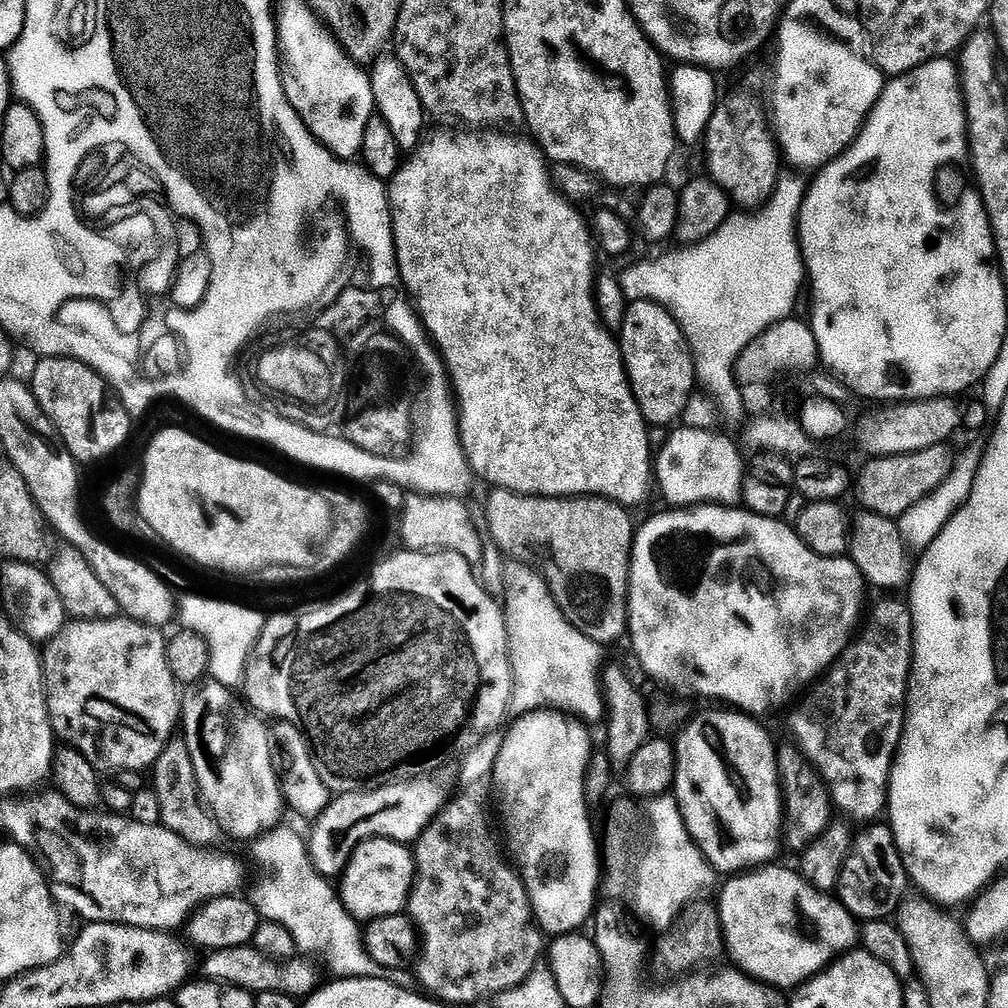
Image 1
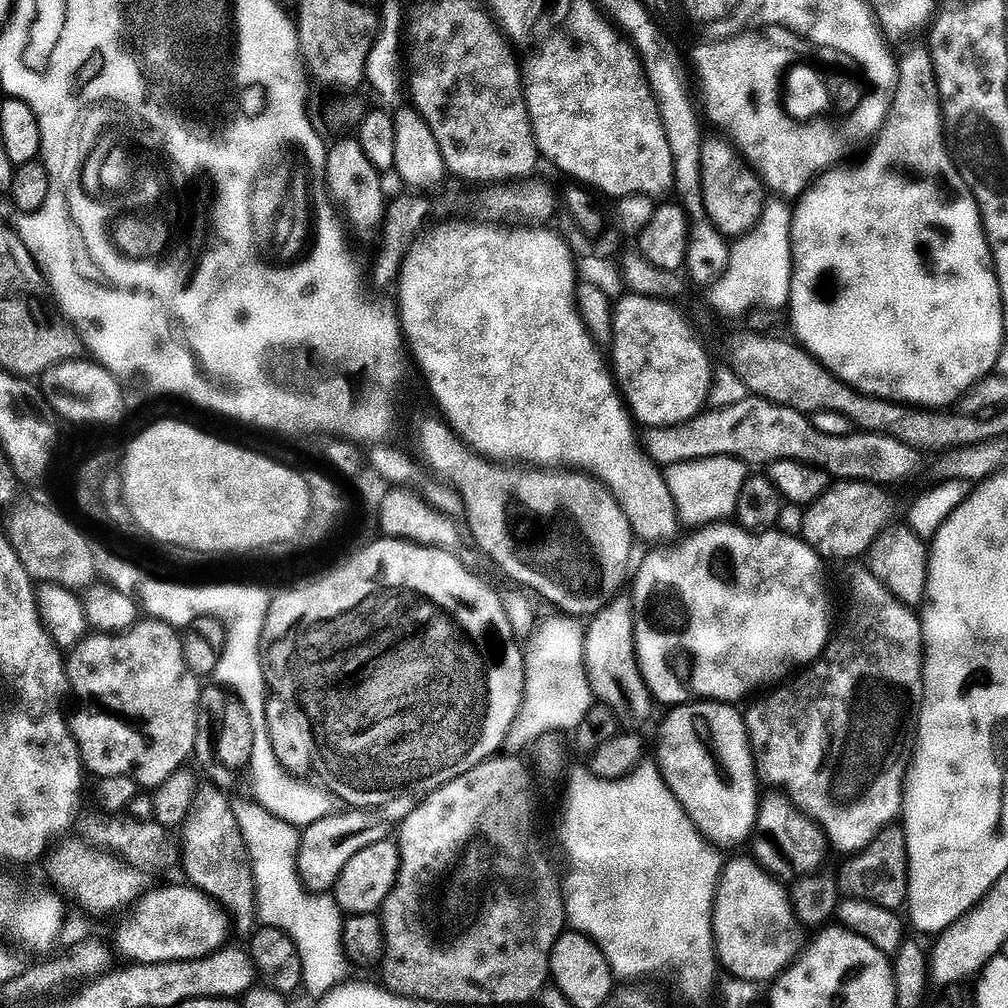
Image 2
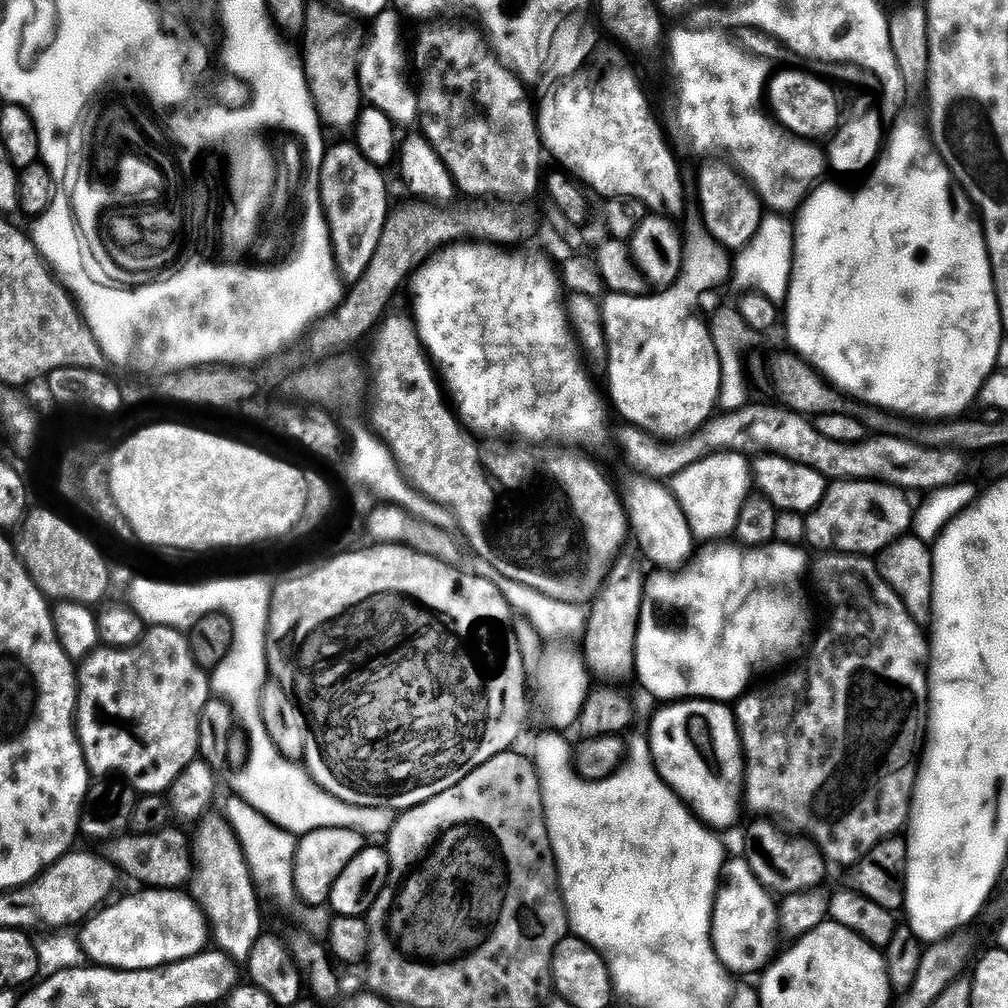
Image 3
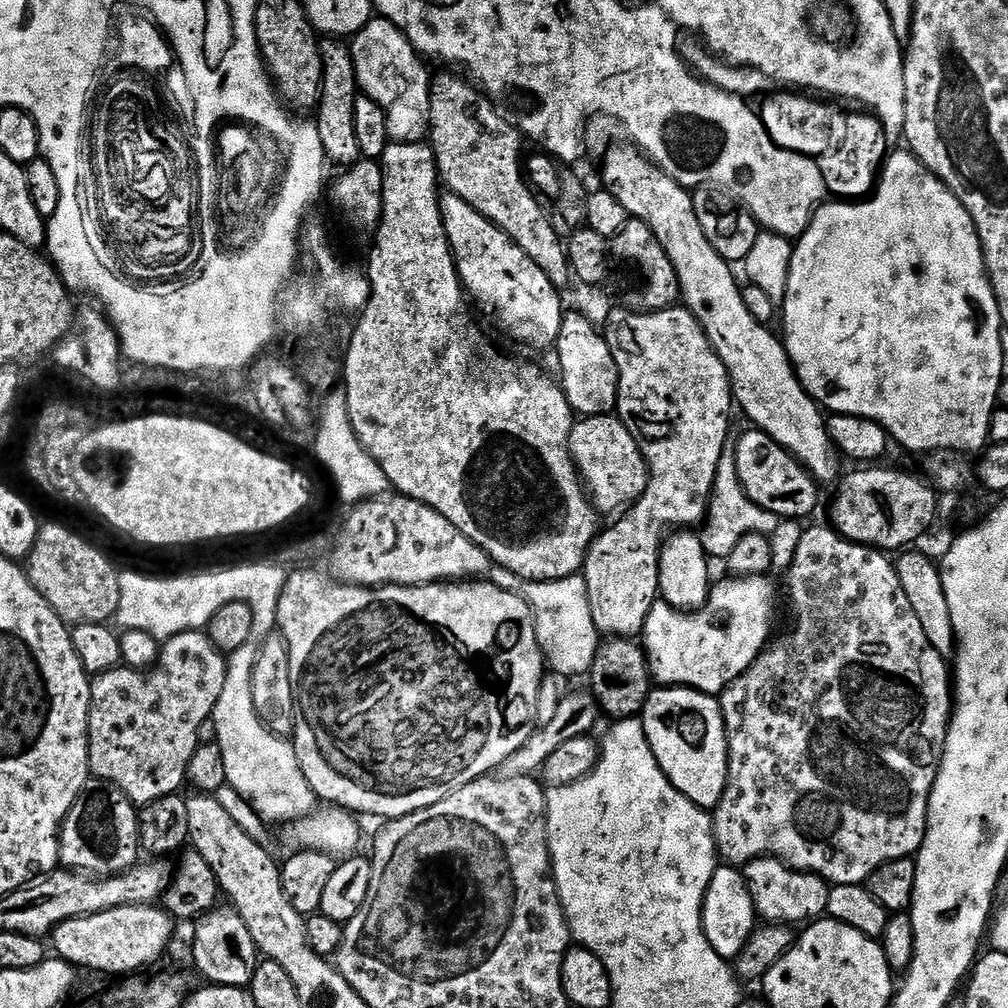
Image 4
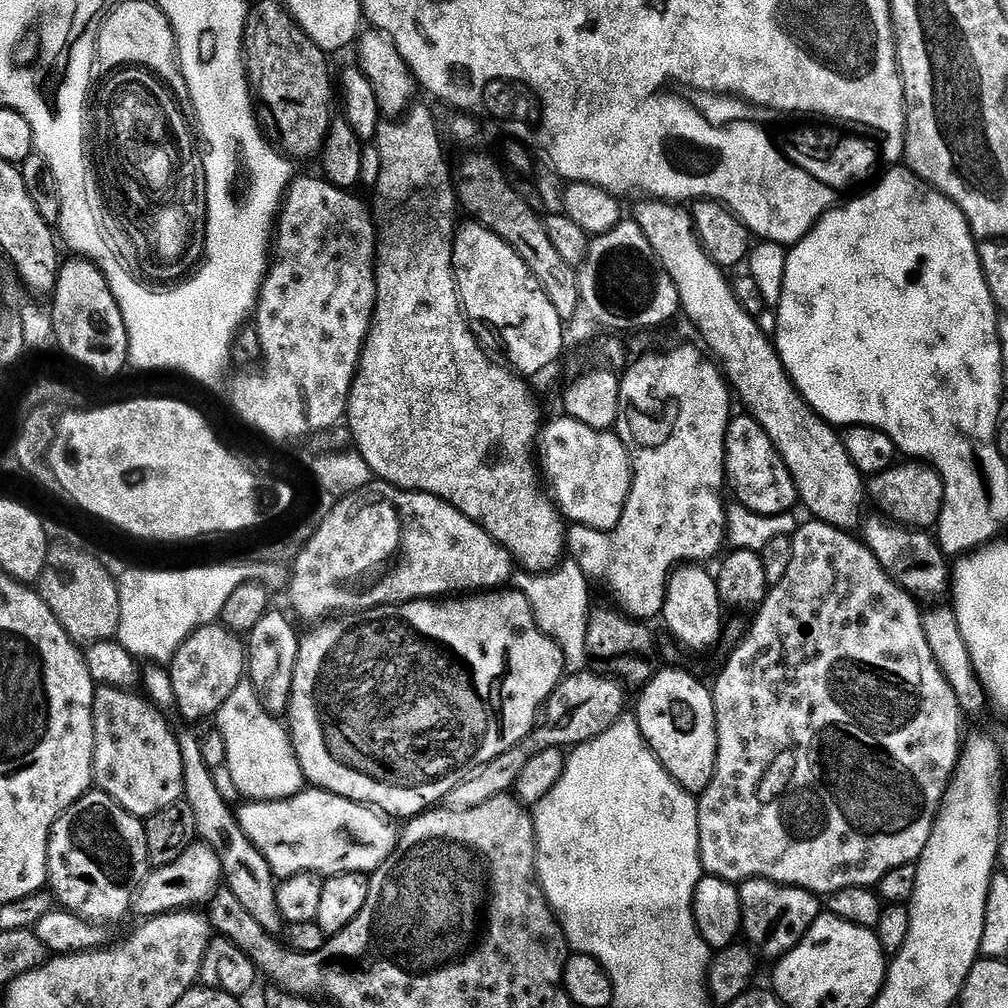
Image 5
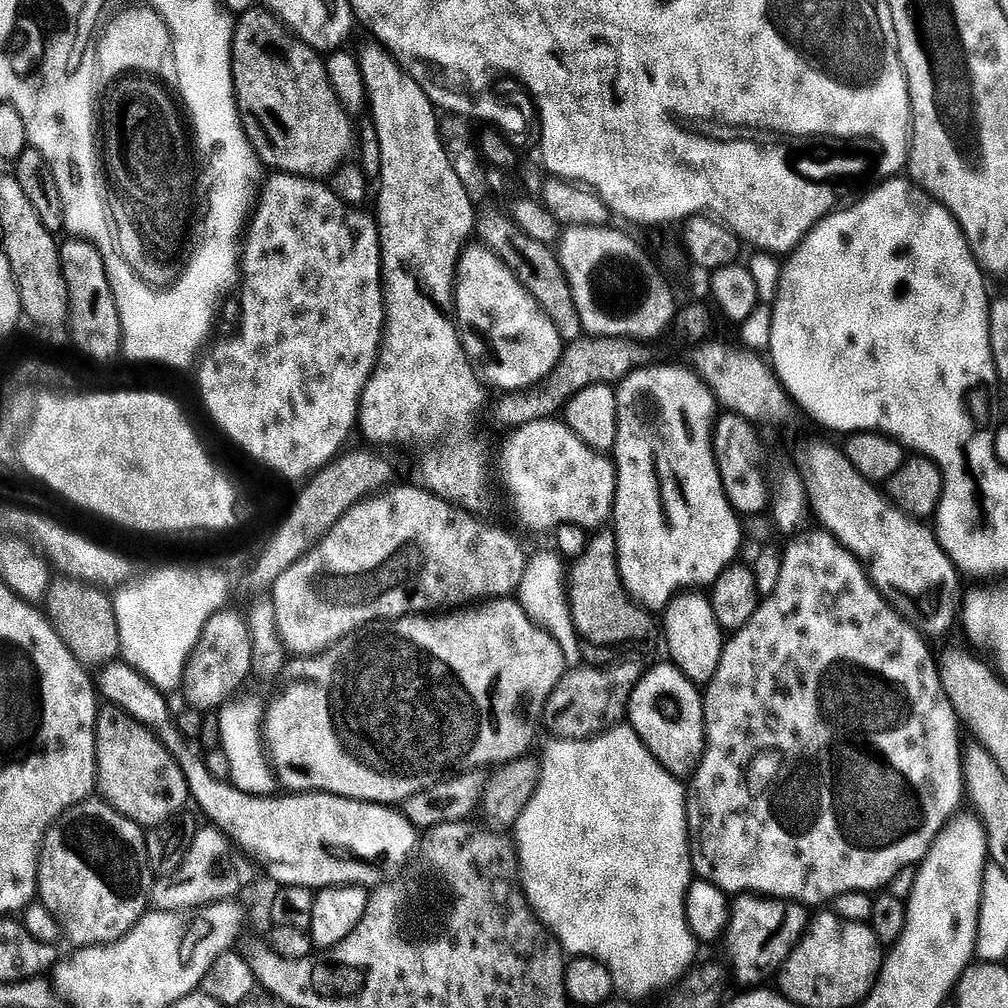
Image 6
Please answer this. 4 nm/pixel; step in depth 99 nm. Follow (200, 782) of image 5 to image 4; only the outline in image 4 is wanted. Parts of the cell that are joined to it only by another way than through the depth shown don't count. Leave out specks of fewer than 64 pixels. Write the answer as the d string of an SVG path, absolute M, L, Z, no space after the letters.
M195 795L187 797L191 847L200 852L206 862L210 862L210 870L214 870L221 893L232 898L235 911L246 922L247 929L254 938L257 953L278 962L284 970L288 969L288 966L304 966L304 960L318 958L318 962L325 962L325 957L312 949L306 917L294 910L284 889L281 865L272 861L271 854L267 852L269 849L250 838L249 834L226 814L226 810L216 801L215 795Z

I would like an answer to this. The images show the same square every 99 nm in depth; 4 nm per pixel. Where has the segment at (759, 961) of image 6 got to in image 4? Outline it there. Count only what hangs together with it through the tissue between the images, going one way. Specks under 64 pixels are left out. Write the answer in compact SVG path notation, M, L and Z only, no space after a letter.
M765 856L743 865L742 875L756 907L757 917L772 926L797 926L815 922L828 911L830 885L812 872L799 872L775 856Z

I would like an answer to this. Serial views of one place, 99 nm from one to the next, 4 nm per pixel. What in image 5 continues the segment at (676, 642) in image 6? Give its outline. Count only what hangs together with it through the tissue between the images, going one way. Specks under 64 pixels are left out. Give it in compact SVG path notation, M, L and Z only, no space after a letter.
M696 562L685 563L668 577L668 587L664 589L662 621L682 647L693 648L696 652L712 648L719 642L720 619L725 612L720 603L716 577L704 568L707 567Z

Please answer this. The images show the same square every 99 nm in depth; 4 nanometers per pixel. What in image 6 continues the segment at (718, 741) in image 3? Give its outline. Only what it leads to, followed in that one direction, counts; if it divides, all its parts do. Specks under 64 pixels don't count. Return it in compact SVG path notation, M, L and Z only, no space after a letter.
M663 663L645 671L629 698L626 720L667 772L688 778L704 755L704 698L701 689L691 684L675 664Z

